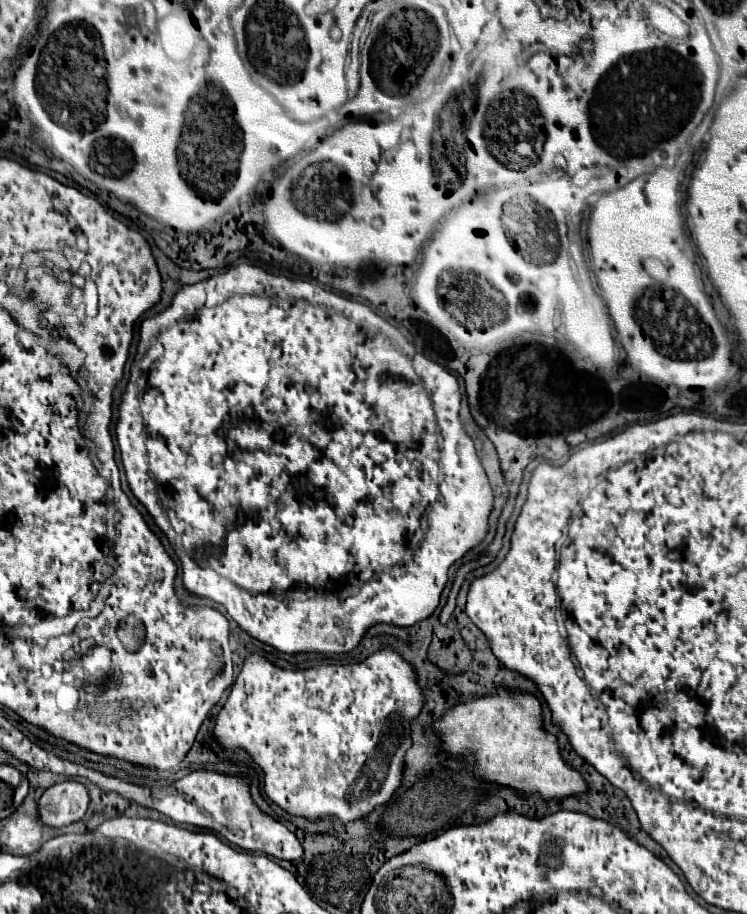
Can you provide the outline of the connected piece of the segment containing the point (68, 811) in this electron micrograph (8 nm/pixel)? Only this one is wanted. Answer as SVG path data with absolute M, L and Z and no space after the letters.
M79 781L51 785L39 799L41 821L49 827L65 827L79 821L89 807L89 791Z

